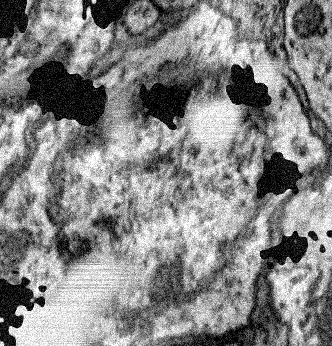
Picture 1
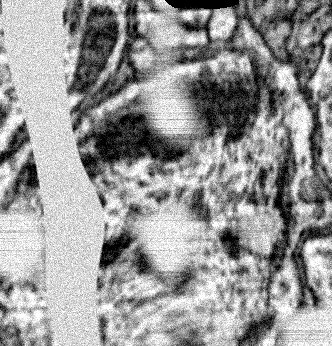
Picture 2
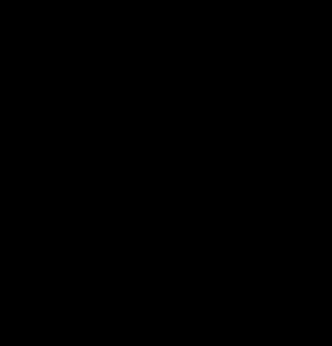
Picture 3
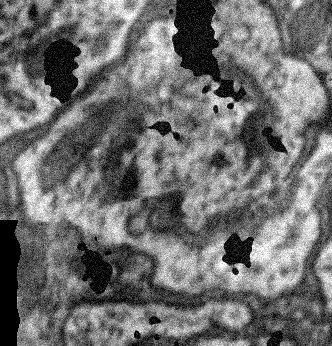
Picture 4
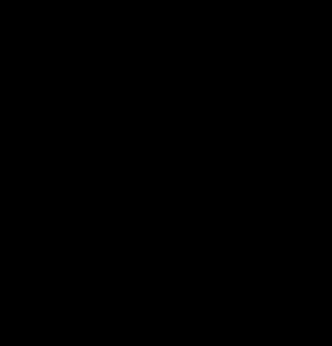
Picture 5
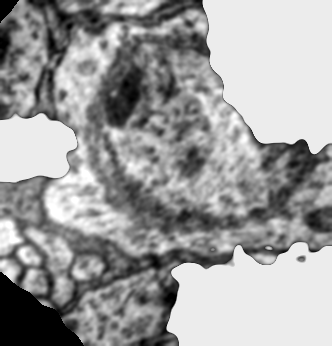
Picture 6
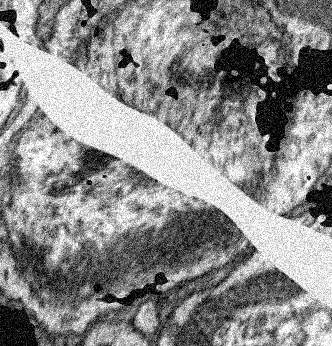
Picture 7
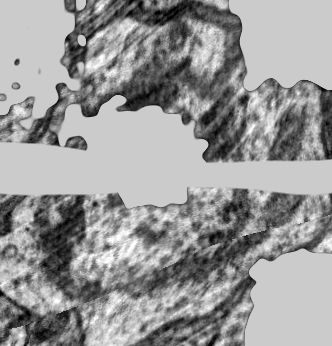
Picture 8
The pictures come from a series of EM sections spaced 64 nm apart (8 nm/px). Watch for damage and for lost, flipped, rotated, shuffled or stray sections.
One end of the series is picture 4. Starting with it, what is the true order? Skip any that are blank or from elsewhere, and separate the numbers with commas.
4, 8, 6, 1, 7, 2

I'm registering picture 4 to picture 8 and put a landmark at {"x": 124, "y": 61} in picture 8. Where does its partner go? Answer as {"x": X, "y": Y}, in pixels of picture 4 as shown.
{"x": 265, "y": 258}

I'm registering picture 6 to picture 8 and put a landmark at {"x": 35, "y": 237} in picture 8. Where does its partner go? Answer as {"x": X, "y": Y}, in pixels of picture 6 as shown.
{"x": 115, "y": 72}

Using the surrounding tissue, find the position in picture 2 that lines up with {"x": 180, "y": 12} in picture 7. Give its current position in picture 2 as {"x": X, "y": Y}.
{"x": 185, "y": 328}

